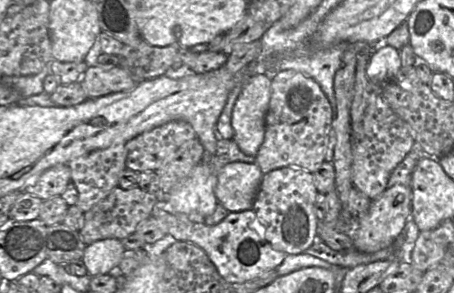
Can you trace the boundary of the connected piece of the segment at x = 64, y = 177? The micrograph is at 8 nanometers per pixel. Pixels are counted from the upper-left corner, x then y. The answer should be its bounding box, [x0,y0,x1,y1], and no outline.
[22,164,71,200]

